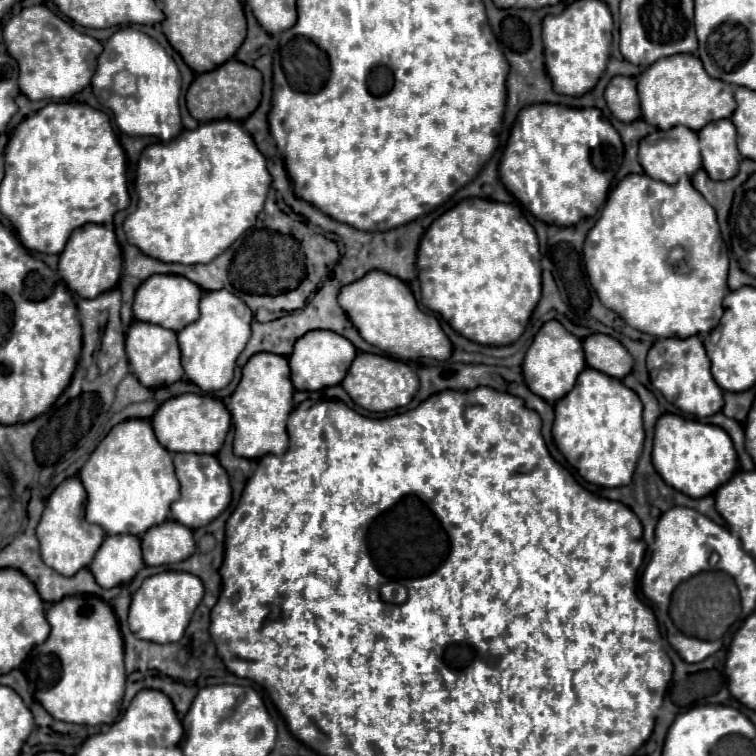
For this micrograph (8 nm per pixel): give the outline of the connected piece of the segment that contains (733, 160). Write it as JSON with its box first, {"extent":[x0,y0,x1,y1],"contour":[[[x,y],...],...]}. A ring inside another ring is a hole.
{"extent":[698,119,740,181],"contour":[[[732,119],[708,123],[698,131],[702,147],[702,167],[714,181],[732,179],[740,167],[736,129]]]}

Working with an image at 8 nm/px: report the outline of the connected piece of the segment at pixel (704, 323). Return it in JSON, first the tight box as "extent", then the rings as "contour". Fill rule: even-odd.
{"extent":[584,175,728,339],"contour":[[[628,175],[624,181],[620,181],[618,187],[610,193],[598,223],[586,237],[584,259],[590,283],[604,307],[616,311],[630,327],[642,333],[660,339],[686,339],[712,331],[722,317],[722,299],[728,293],[728,255],[722,253],[722,237],[714,209],[692,187],[690,179],[682,179],[678,185],[666,185],[646,175]],[[674,247],[682,247],[686,251],[686,273],[672,269],[668,261],[668,255]]]}

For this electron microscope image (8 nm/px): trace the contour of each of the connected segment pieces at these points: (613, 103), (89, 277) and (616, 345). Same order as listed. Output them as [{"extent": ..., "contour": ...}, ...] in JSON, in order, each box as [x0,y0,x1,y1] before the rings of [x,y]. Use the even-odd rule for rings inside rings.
[{"extent":[604,77,640,123],"contour":[[[614,77],[604,93],[612,115],[624,123],[640,119],[640,105],[636,93],[636,81],[632,77]]]},{"extent":[58,225,122,299],"contour":[[[84,225],[76,229],[70,235],[64,251],[60,253],[58,263],[58,273],[66,281],[68,289],[84,299],[94,299],[100,293],[114,289],[118,285],[120,269],[122,269],[122,253],[114,231],[106,225]]]},{"extent":[584,333,632,379],"contour":[[[594,333],[584,339],[586,363],[600,373],[606,373],[614,379],[624,379],[632,371],[632,355],[624,349],[624,345],[608,335]]]}]

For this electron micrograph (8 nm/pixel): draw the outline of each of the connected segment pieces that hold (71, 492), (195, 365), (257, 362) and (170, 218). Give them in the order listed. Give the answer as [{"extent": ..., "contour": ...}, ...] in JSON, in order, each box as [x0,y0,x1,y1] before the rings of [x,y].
[{"extent":[36,477,106,577],"contour":[[[70,477],[62,481],[56,491],[48,497],[46,509],[42,513],[42,519],[36,527],[36,537],[40,541],[40,555],[46,565],[50,565],[56,573],[62,573],[66,577],[78,573],[80,569],[88,567],[94,559],[94,553],[102,545],[106,533],[100,525],[92,525],[84,517],[84,503],[86,503],[86,491],[78,477]]]},{"extent":[178,289,250,393],"contour":[[[220,289],[204,293],[200,301],[200,319],[178,333],[178,345],[186,377],[196,383],[204,393],[220,391],[232,381],[236,359],[250,339],[250,321],[250,307],[240,297],[234,297],[234,293]]]},{"extent":[228,353,294,459],"contour":[[[256,353],[242,369],[242,379],[228,399],[234,423],[234,455],[260,459],[264,455],[280,457],[288,449],[286,419],[294,407],[294,387],[290,381],[288,359],[274,353]]]},{"extent":[124,119,272,263],"contour":[[[222,119],[200,123],[198,129],[184,129],[174,141],[156,143],[144,149],[136,171],[138,207],[124,221],[124,233],[130,245],[138,247],[148,257],[164,263],[210,263],[224,253],[236,239],[252,229],[264,207],[272,177],[266,169],[266,159],[254,145],[252,137],[238,121]]]}]

